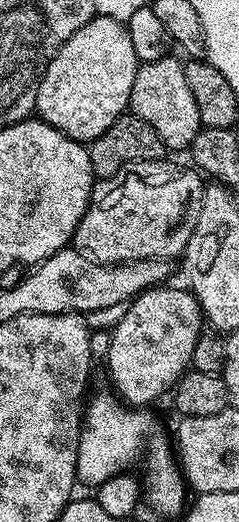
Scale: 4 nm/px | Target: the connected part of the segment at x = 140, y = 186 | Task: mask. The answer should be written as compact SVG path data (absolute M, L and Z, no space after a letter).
M170 161L124 164L111 178L101 179L90 193L90 203L72 239L73 249L103 266L181 256L198 223L204 182L193 169L181 170Z

